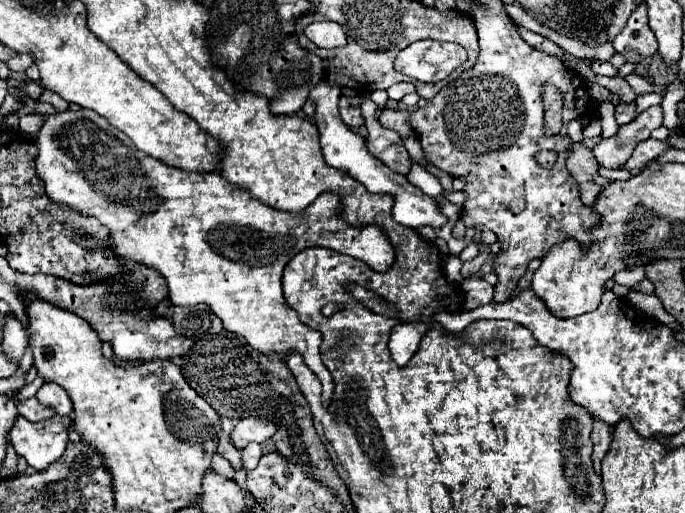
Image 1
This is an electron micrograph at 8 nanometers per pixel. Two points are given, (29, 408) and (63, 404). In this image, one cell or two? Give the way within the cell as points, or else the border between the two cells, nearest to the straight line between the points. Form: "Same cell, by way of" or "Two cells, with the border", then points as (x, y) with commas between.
Two cells, with the border (36, 396), (37, 400), (39, 400), (39, 402), (42, 404), (42, 407), (50, 408), (52, 411), (54, 411), (54, 415)

